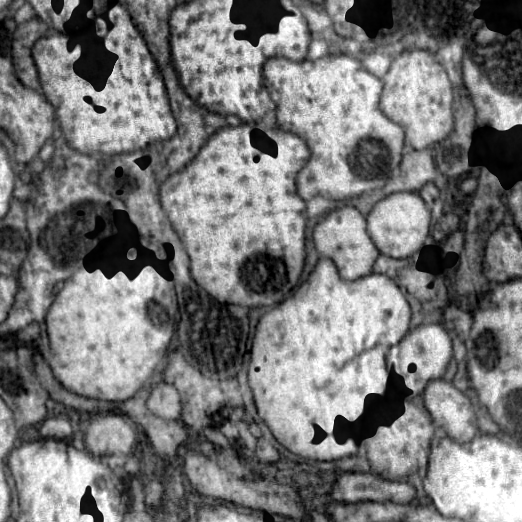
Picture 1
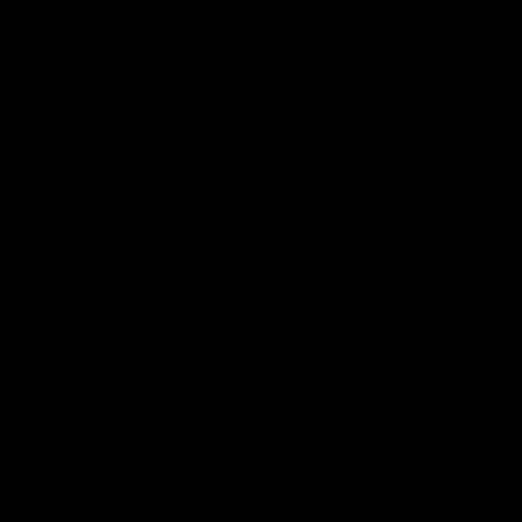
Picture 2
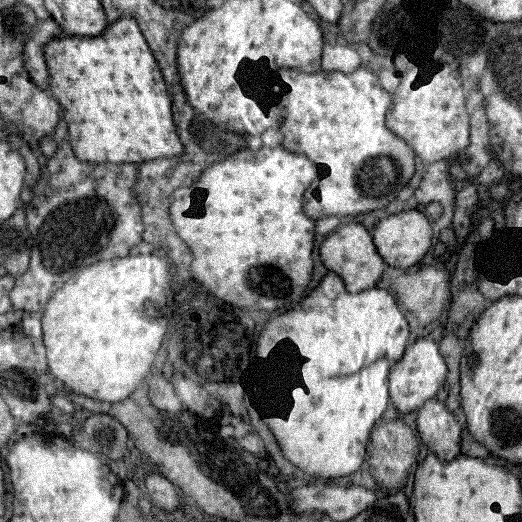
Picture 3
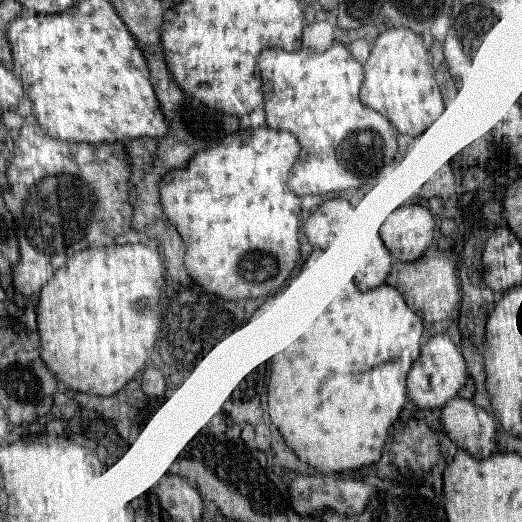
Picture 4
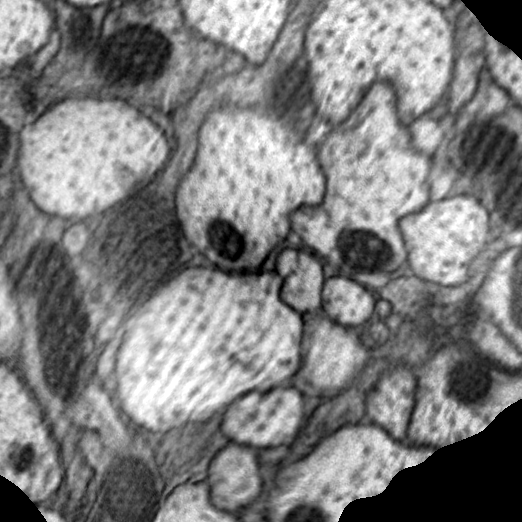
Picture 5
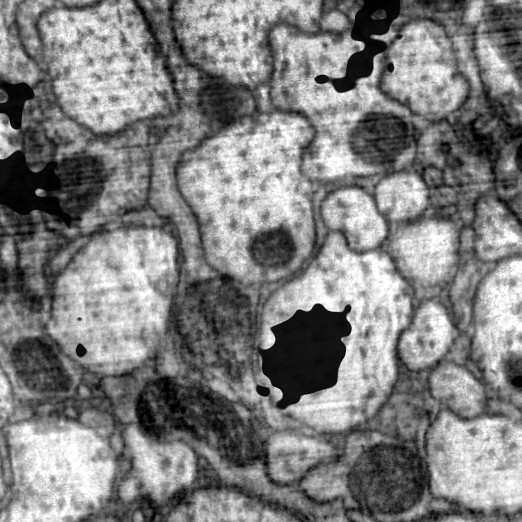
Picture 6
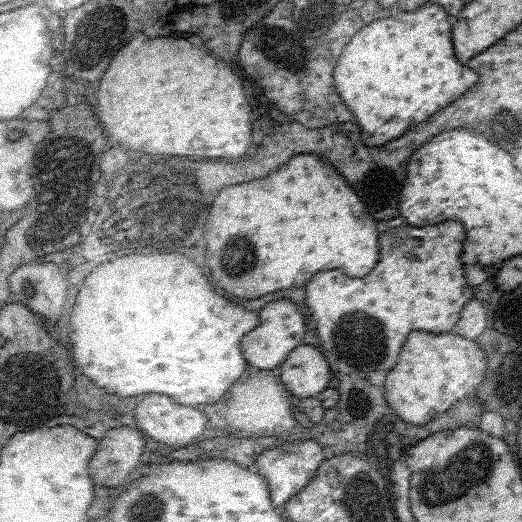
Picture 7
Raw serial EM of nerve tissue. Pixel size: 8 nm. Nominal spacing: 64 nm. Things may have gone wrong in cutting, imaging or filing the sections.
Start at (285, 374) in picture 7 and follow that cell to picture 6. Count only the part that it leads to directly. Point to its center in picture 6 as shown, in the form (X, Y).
(402, 197)

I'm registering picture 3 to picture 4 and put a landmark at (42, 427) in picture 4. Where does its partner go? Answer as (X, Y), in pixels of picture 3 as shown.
(49, 429)

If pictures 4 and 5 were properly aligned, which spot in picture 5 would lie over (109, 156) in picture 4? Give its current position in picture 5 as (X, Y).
(204, 50)

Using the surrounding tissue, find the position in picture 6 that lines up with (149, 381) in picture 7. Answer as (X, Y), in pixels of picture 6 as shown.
(385, 351)

